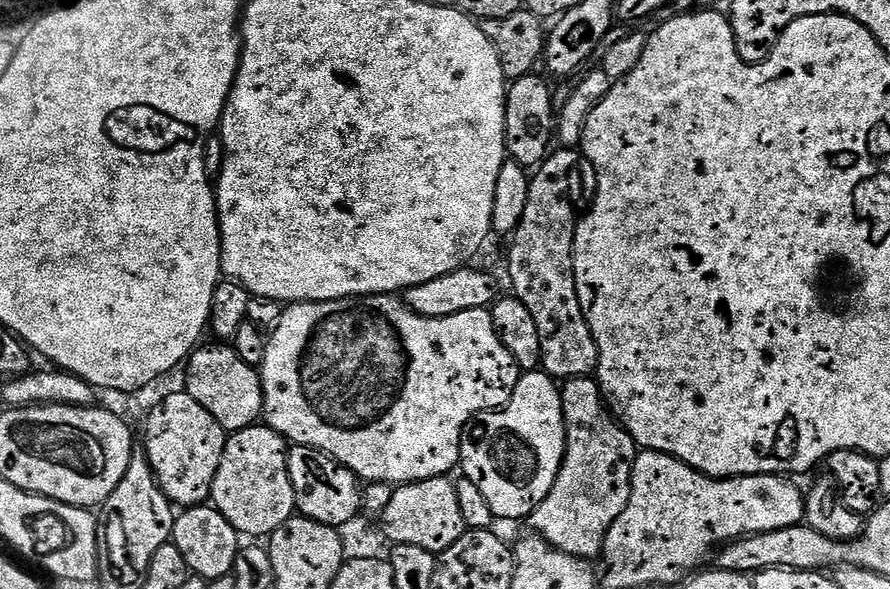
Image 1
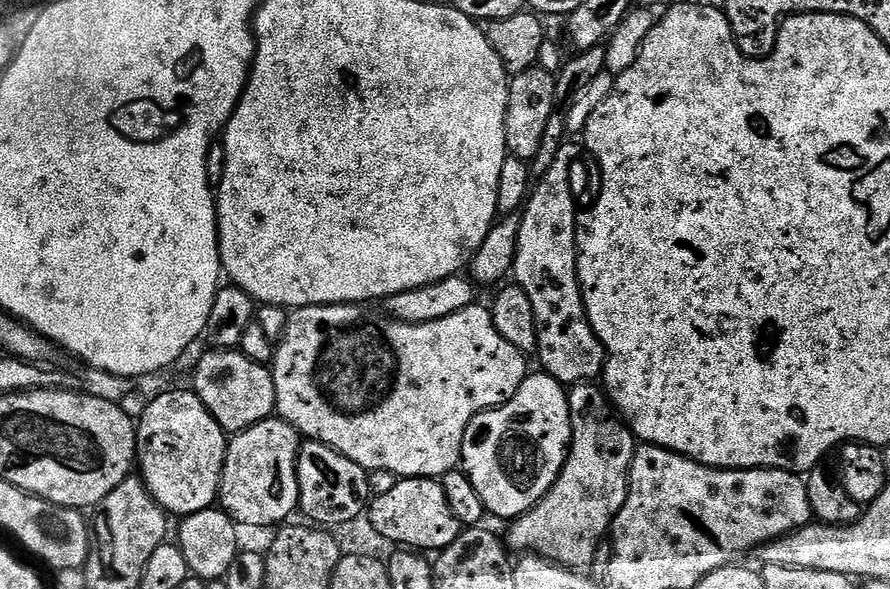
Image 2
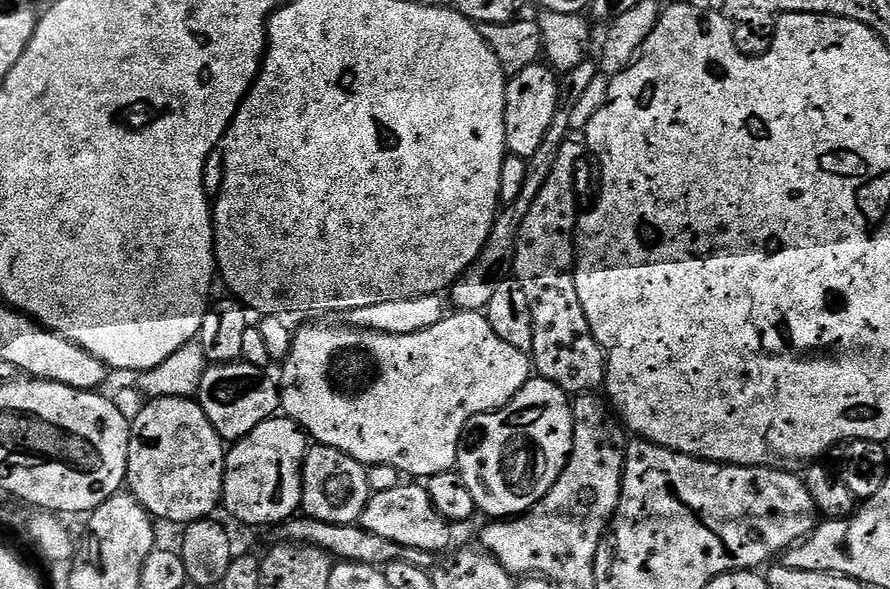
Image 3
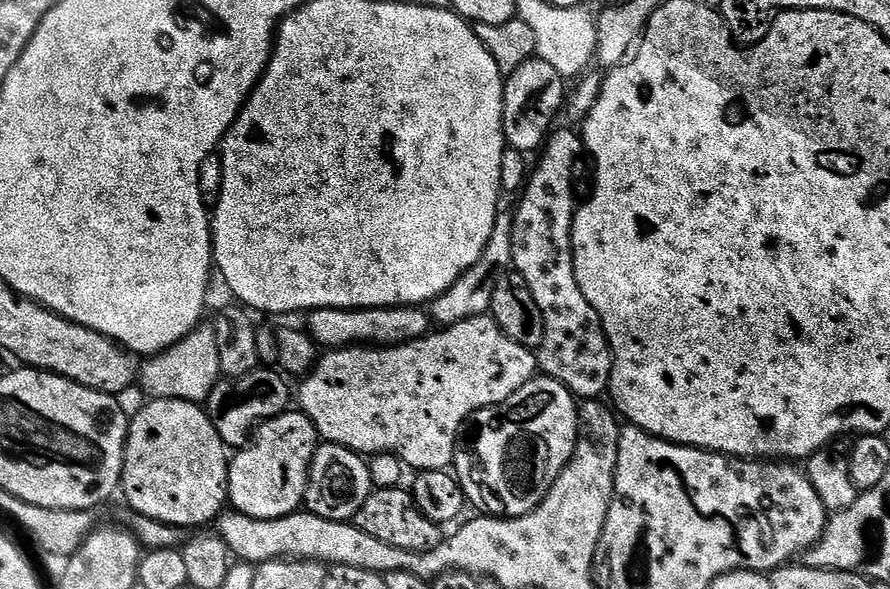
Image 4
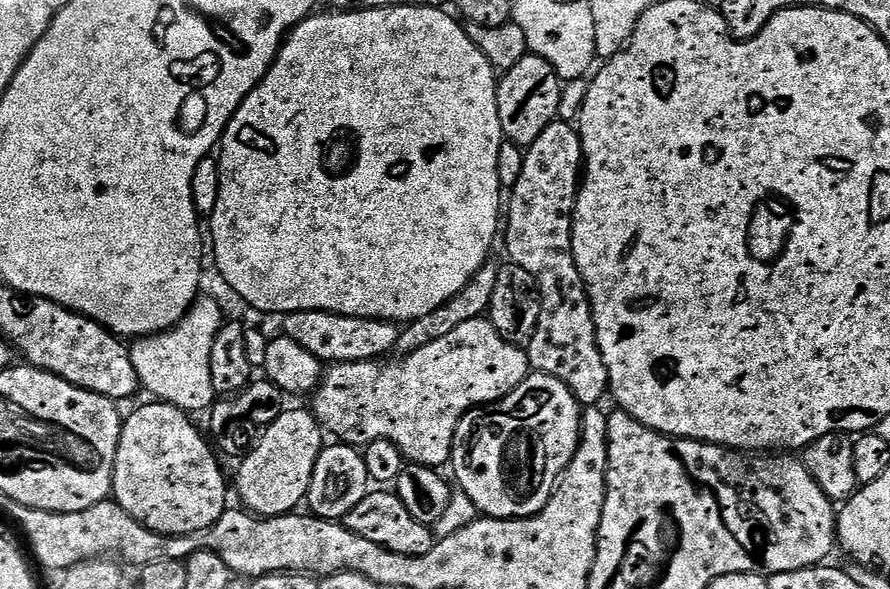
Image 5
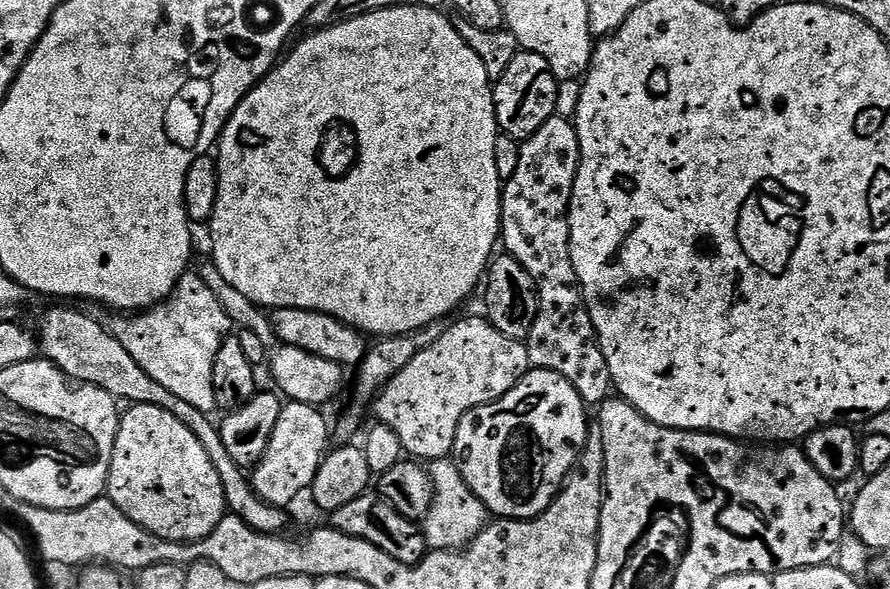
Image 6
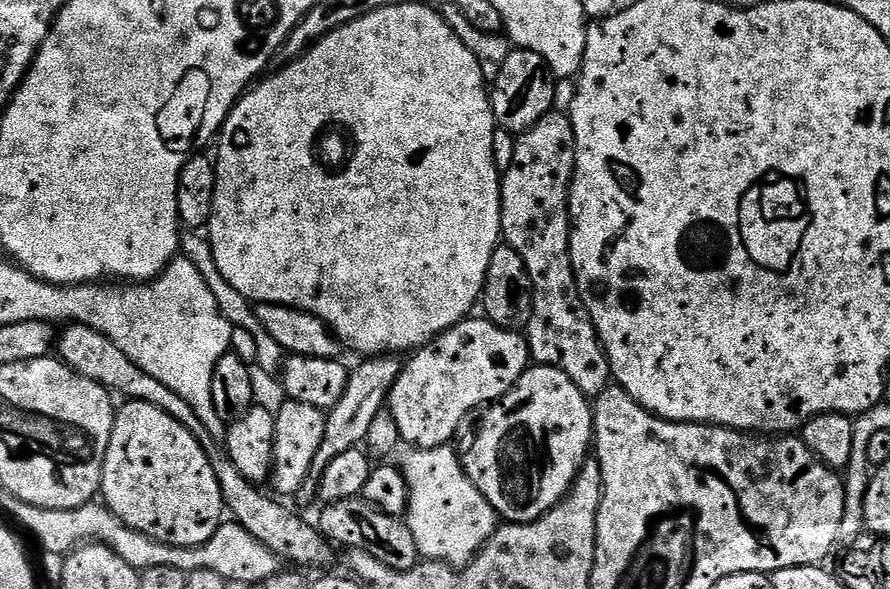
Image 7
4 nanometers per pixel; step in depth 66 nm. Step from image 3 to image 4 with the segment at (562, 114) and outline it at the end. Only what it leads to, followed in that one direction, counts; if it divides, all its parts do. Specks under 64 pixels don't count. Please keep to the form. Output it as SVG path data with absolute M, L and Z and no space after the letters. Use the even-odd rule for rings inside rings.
M501 211L494 222L494 230L490 230L490 242L486 250L482 250L482 258L450 286L437 300L431 301L427 305L426 311L433 325L440 328L449 328L458 322L466 322L470 318L489 315L494 302L494 289L498 286L498 278L502 278L505 272L512 268L512 251L514 250L514 222L512 212Z

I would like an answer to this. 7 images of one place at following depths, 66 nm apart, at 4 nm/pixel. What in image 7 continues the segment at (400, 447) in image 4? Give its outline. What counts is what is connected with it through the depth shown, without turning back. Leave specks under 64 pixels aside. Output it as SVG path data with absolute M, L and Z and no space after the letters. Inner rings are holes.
M469 318L454 325L401 367L387 407L392 409L405 445L412 444L408 446L413 449L451 445L461 431L464 416L501 400L530 367L528 342L521 333L500 328L487 318L479 319Z

